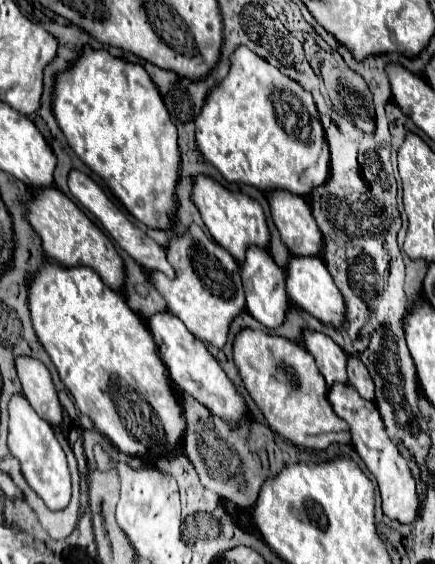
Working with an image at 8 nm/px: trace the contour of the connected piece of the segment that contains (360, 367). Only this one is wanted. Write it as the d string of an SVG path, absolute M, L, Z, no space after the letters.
M348 357L348 383L352 387L356 387L358 393L364 399L368 399L368 401L374 399L374 383L372 383L372 377L370 377L366 365L360 359L356 359L356 357Z

